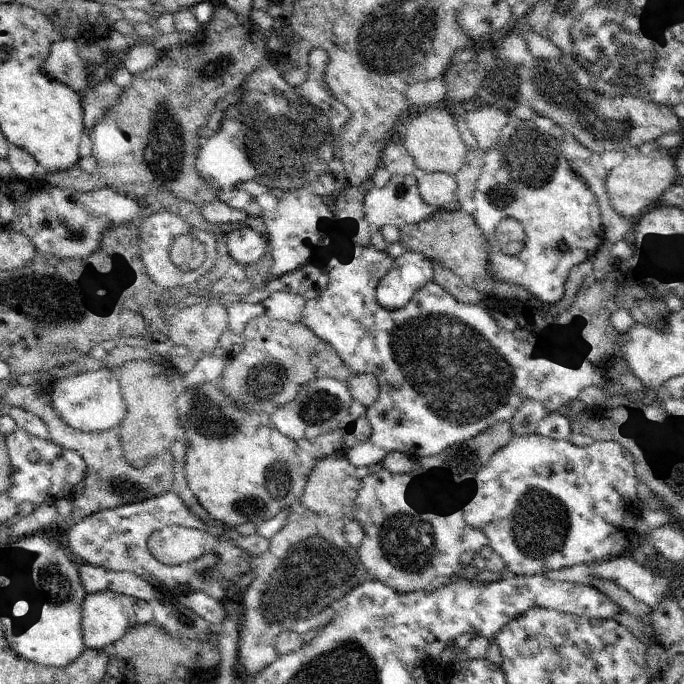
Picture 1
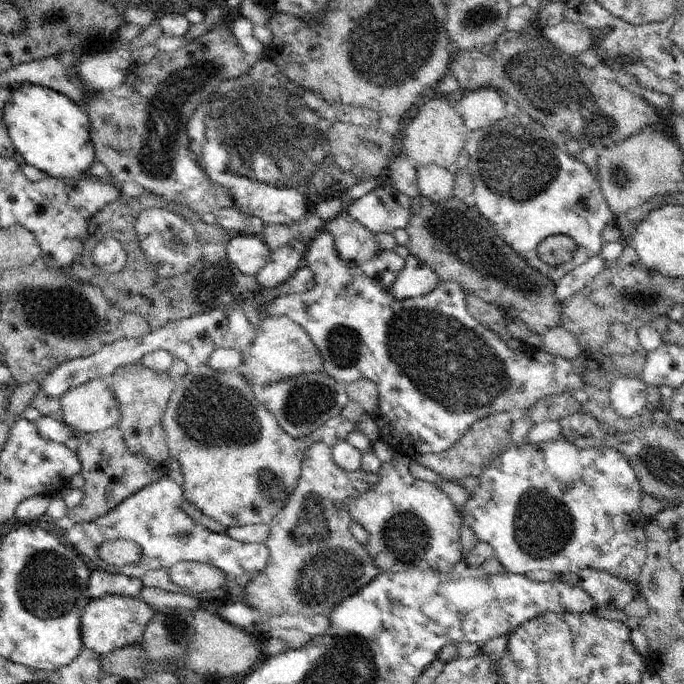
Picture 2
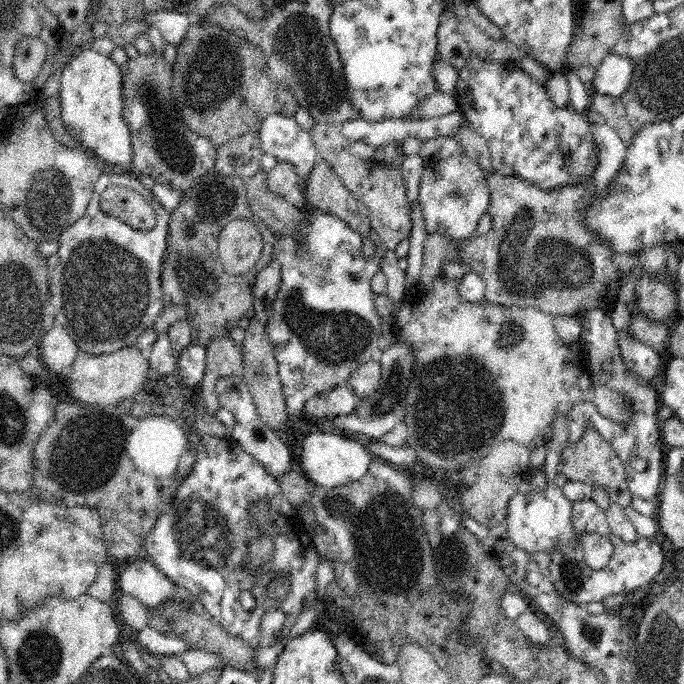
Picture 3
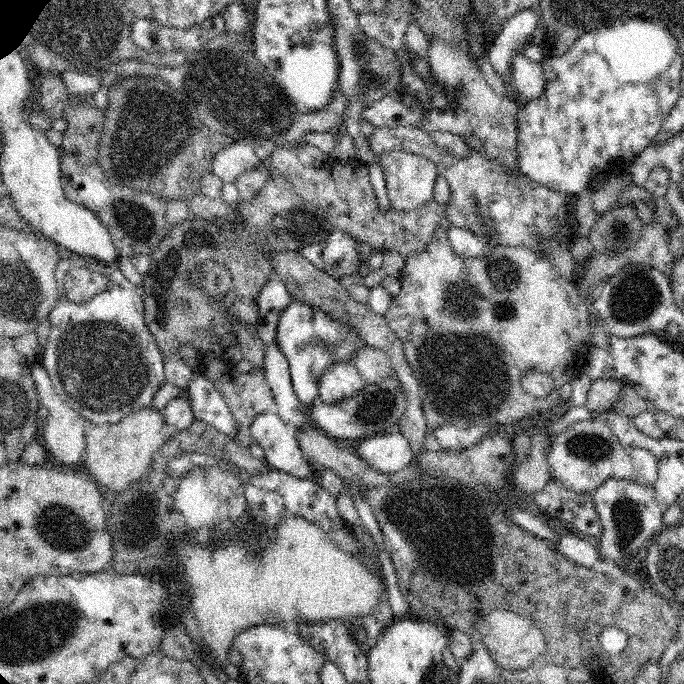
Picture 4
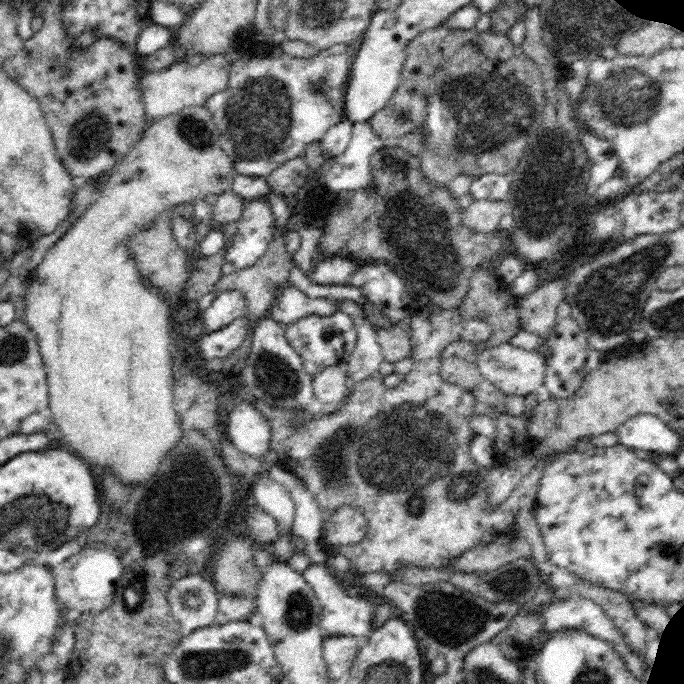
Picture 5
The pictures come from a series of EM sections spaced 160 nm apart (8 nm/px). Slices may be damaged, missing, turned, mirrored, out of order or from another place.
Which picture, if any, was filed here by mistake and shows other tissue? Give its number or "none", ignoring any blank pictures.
none

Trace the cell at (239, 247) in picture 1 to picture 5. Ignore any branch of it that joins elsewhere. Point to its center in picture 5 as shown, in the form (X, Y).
(248, 428)

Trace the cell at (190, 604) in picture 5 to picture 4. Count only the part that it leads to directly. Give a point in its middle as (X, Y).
(571, 545)

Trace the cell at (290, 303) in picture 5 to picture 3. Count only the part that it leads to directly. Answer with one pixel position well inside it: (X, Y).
(325, 323)

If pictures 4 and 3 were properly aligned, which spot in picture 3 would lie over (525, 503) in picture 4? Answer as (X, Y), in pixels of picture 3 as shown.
(472, 548)

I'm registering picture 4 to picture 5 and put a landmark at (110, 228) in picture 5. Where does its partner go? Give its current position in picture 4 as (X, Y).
(174, 539)

